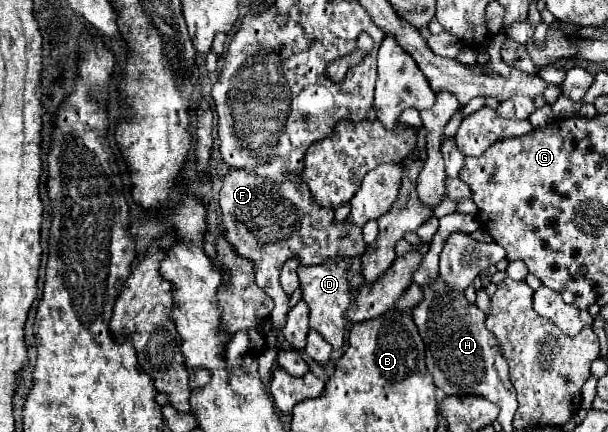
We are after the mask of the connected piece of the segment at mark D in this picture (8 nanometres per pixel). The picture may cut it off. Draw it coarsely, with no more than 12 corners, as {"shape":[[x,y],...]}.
{"shape":[[360,256],[298,266],[310,328],[342,348]]}

